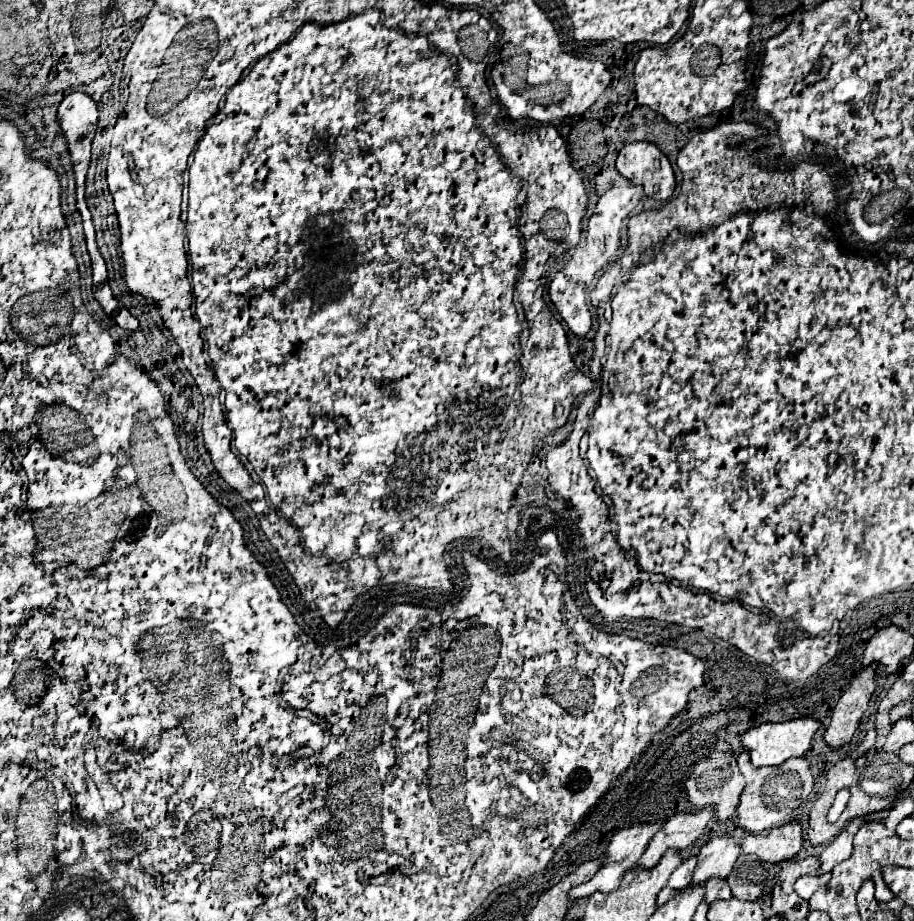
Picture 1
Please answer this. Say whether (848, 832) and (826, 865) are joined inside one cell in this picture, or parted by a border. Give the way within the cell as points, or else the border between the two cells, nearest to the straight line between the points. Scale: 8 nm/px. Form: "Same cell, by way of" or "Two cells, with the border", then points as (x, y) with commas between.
Same cell, by way of (839, 849)

